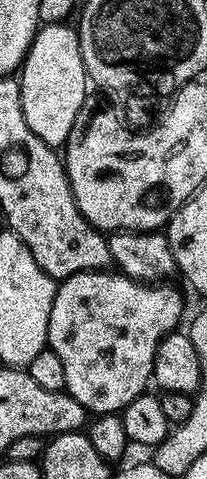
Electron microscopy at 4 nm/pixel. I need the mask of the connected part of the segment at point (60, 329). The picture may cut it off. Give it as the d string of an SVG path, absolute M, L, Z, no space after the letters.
M119 270L76 272L57 283L54 302L50 306L47 347L52 348L54 354L58 354L58 358L62 361L62 366L66 373L66 391L69 396L73 396L84 407L85 413L98 416L119 414L124 411L126 406L130 406L130 402L134 402L134 398L143 396L149 391L150 381L152 380L152 367L154 366L154 358L156 357L158 346L168 333L177 331L181 327L180 319L184 316L184 296L178 289L171 288L172 286L168 282L148 283L131 280L129 276L124 275Z

